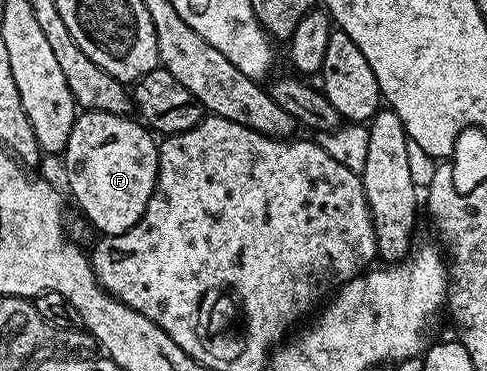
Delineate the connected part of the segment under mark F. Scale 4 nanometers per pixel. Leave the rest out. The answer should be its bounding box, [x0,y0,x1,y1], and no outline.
[64,110,159,235]

